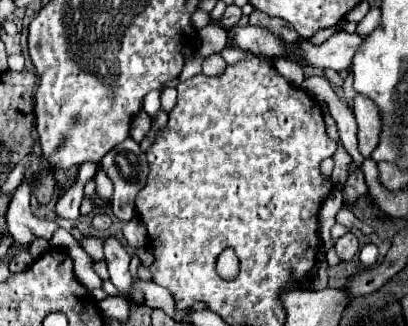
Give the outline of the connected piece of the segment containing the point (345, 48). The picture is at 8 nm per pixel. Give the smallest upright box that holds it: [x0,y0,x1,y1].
[295,34,363,70]

